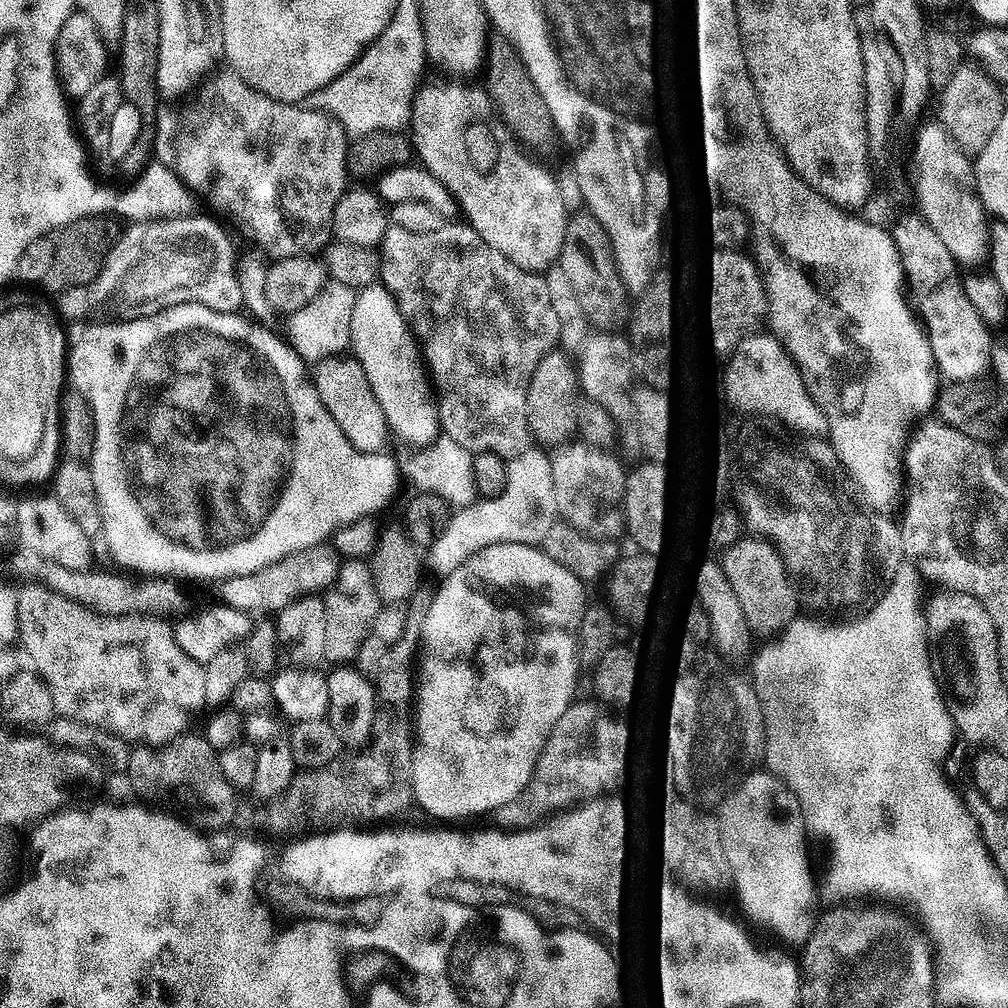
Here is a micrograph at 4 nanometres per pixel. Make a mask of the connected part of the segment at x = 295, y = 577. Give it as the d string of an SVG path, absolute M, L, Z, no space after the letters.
M317 546L301 552L291 552L289 556L284 556L278 562L263 567L262 570L223 580L217 585L219 596L217 599L223 605L247 612L251 616L270 616L281 612L299 596L323 593L332 583L336 572L334 568L336 564L338 565L337 553L325 550L325 547Z

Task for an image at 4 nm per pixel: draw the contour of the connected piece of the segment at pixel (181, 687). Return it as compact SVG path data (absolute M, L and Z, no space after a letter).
M28 582L23 589L17 591L17 637L18 644L24 647L24 652L28 655L31 671L37 672L50 686L50 694L54 694L54 706L57 713L66 718L74 718L83 724L93 724L96 728L103 728L106 732L112 732L120 736L123 740L129 742L139 742L144 746L159 746L167 744L175 736L185 735L188 719L191 718L192 712L196 712L200 707L205 707L205 679L203 677L203 667L192 661L179 649L173 627L167 619L159 615L129 615L129 616L105 616L94 609L82 606L62 594L52 592L49 588L44 587L39 582Z

